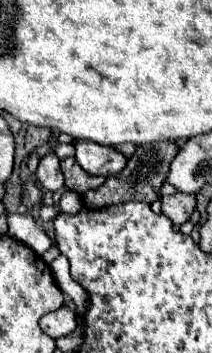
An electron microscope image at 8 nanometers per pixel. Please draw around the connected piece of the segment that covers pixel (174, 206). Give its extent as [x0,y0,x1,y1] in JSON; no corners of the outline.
[162,194,196,224]

